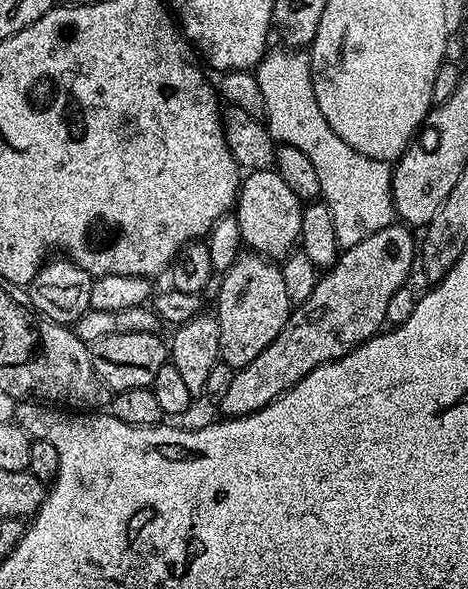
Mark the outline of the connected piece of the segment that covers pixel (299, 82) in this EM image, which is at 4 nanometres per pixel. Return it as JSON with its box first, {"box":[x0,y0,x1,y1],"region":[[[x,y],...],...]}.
{"box":[256,49,395,248],"region":[[[302,49],[281,50],[267,50],[264,61],[256,68],[266,105],[264,126],[271,139],[300,149],[312,161],[322,190],[321,202],[328,205],[332,225],[336,225],[339,248],[360,245],[364,237],[372,237],[372,233],[395,222],[391,164],[364,157],[364,153],[353,151],[348,141],[336,137],[336,129],[328,125],[320,105],[316,105],[309,54]]]}

